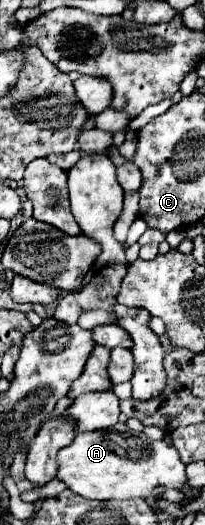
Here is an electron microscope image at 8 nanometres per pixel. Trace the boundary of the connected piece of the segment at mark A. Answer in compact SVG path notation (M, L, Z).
M125 423L101 431L77 433L75 441L57 453L57 479L85 499L159 499L163 491L155 491L157 485L163 489L181 489L187 483L185 463L179 459L175 447L165 441L151 441L143 433L133 433Z

